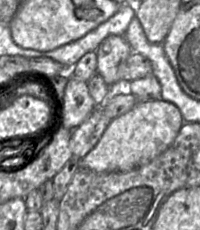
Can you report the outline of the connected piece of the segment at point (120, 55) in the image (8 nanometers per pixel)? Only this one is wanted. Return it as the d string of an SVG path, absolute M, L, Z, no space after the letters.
M120 35L106 37L97 47L97 72L109 87L119 81L118 69L132 49L126 38Z

